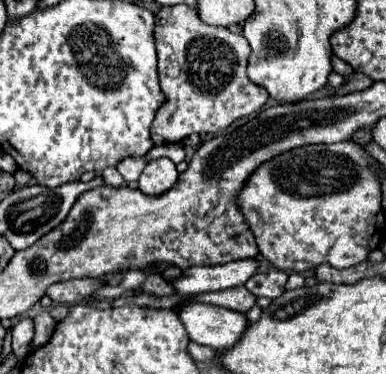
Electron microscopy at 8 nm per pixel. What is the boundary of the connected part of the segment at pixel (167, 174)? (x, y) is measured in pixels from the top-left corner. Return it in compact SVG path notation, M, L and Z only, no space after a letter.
M166 157L152 159L148 161L148 165L140 175L140 191L150 197L156 197L172 189L176 181L178 181L178 171L170 159Z

